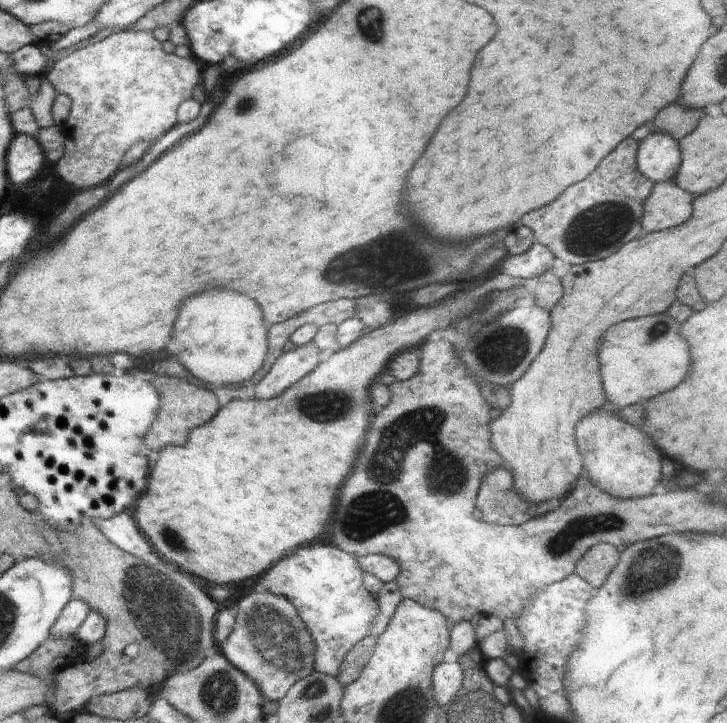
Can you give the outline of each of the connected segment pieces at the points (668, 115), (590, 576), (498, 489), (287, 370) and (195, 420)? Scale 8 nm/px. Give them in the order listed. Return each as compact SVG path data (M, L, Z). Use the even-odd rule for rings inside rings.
M674 102L672 106L666 106L664 110L660 110L660 114L656 114L654 124L656 130L666 131L678 140L694 131L699 123L698 120L708 111L709 109L689 109Z
M604 543L592 546L577 562L575 573L594 588L600 588L620 558L621 554L614 548Z
M502 464L496 465L483 476L475 506L484 512L487 522L514 526L550 510L550 502L542 502L540 506L524 502L524 498L520 498L514 490L512 472Z
M314 342L284 351L264 378L254 386L254 396L272 398L282 394L320 364L320 352Z
M156 376L151 383L159 394L160 404L155 412L154 420L145 434L143 444L154 452L163 449L166 444L184 444L190 428L204 424L218 412L218 400L210 390L198 388L184 380L168 378L168 376Z

